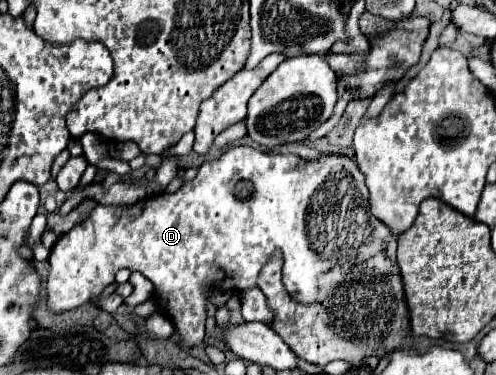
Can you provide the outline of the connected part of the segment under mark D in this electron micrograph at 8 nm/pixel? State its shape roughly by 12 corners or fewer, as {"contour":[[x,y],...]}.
{"contour":[[249,146],[175,194],[97,204],[59,236],[47,306],[121,268],[153,282],[183,342],[211,286],[283,284],[381,252],[355,160]]}

